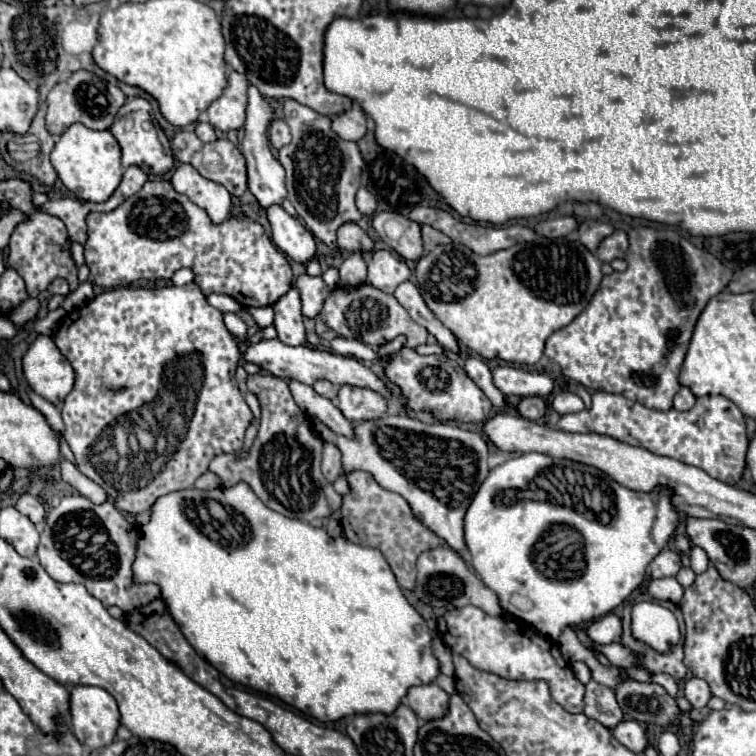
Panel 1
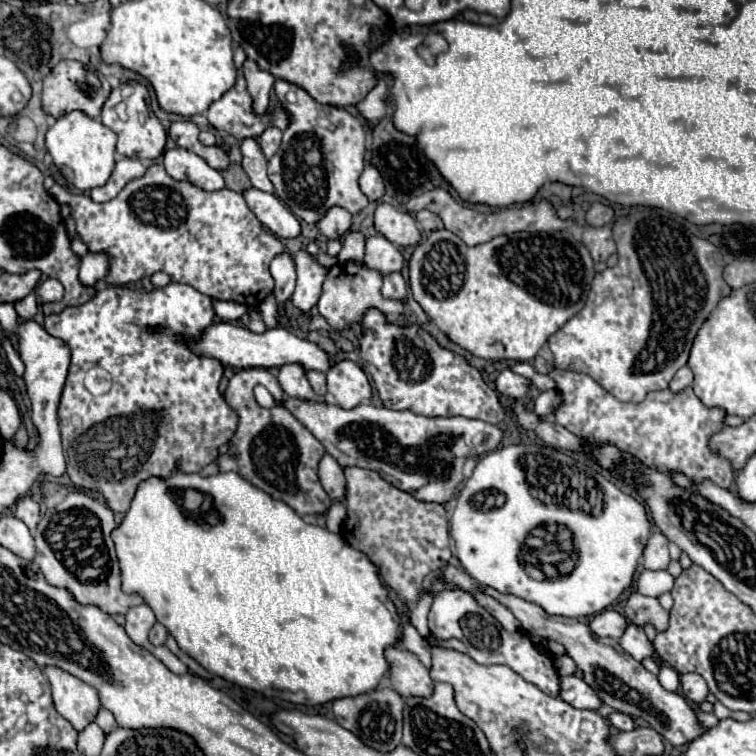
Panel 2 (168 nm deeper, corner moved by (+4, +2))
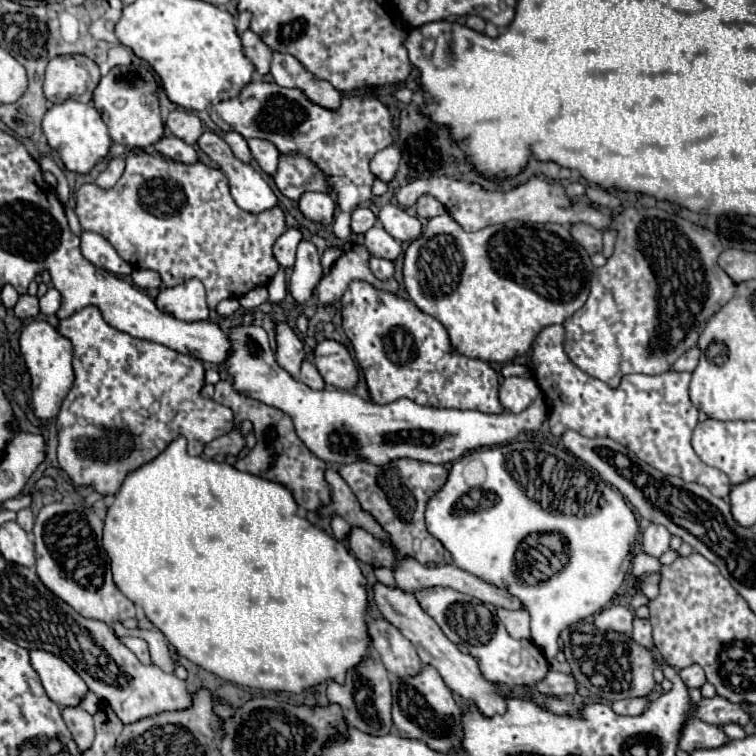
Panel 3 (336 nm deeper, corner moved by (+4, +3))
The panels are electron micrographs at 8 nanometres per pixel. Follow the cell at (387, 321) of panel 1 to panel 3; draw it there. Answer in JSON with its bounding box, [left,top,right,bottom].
[317,245,397,305]

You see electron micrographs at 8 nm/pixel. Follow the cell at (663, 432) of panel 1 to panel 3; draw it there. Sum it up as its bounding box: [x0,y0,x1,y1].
[533,325,731,497]

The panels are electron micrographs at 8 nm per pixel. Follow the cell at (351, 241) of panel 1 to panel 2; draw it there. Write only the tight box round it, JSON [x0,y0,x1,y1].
[315,206,353,240]

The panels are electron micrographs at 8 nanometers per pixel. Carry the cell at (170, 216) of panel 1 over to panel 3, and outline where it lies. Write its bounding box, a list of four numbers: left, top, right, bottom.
[75,153,285,309]

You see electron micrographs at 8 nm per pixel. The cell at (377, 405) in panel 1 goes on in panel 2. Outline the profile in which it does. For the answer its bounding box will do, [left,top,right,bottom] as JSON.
[327,360,371,408]

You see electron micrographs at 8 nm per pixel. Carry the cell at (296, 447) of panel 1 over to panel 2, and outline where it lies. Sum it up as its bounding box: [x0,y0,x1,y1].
[215,368,331,516]

